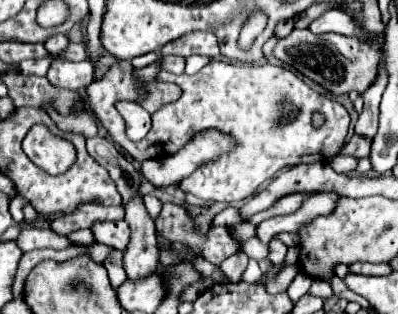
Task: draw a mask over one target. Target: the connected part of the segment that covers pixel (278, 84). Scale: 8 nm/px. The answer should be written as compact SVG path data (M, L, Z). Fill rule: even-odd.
M129 61L113 65L103 79L97 79L87 87L89 107L93 109L95 117L105 125L111 139L139 163L165 153L177 153L197 131L207 127L215 127L239 139L241 145L237 147L237 151L197 169L195 175L179 183L185 193L197 195L203 201L235 203L255 197L257 189L265 181L273 179L275 173L279 173L283 167L317 161L329 163L333 157L339 155L341 145L347 137L347 109L341 103L329 99L327 95L313 91L293 71L279 65L211 61L195 75L173 75L161 71L157 75L157 81L177 83L183 89L183 95L175 103L169 103L151 115L151 129L139 143L133 143L125 137L123 117L115 109L117 101L137 101L141 93L133 77L133 65ZM315 111L325 113L327 121L321 129L311 127L311 117Z

